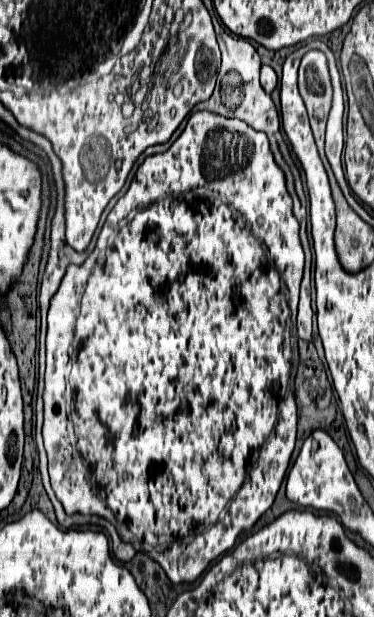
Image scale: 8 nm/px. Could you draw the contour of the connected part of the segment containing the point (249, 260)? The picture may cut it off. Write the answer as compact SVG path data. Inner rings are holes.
M200 110L188 118L184 132L166 152L148 156L138 166L128 192L108 214L97 246L84 264L68 266L58 292L50 300L42 436L48 452L50 482L54 478L54 494L62 502L66 514L78 512L112 518L112 524L124 542L134 544L134 540L140 540L142 550L148 550L148 546L162 546L158 550L150 548L148 552L164 568L174 584L194 582L214 558L228 552L236 540L244 536L254 526L254 522L274 504L278 488L286 476L296 444L298 422L293 384L300 363L296 317L305 262L298 232L300 224L292 214L292 198L286 190L286 178L272 156L268 136L238 118L226 118L210 110Z

